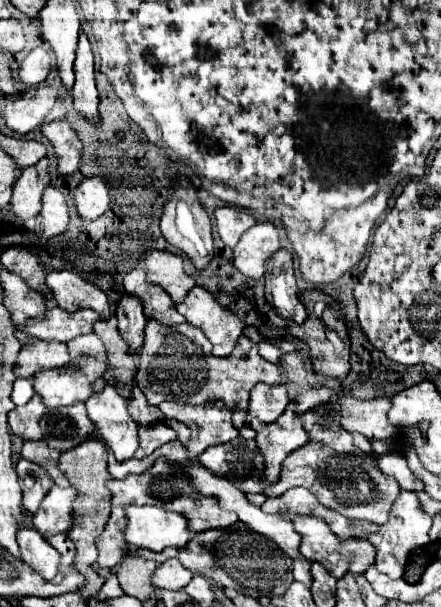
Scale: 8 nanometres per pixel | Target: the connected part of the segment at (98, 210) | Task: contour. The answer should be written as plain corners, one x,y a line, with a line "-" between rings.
99,176
83,178
77,184
77,188
73,190
73,202
75,202
75,210
81,218
95,220
101,214
105,214
105,210
111,204
109,186

